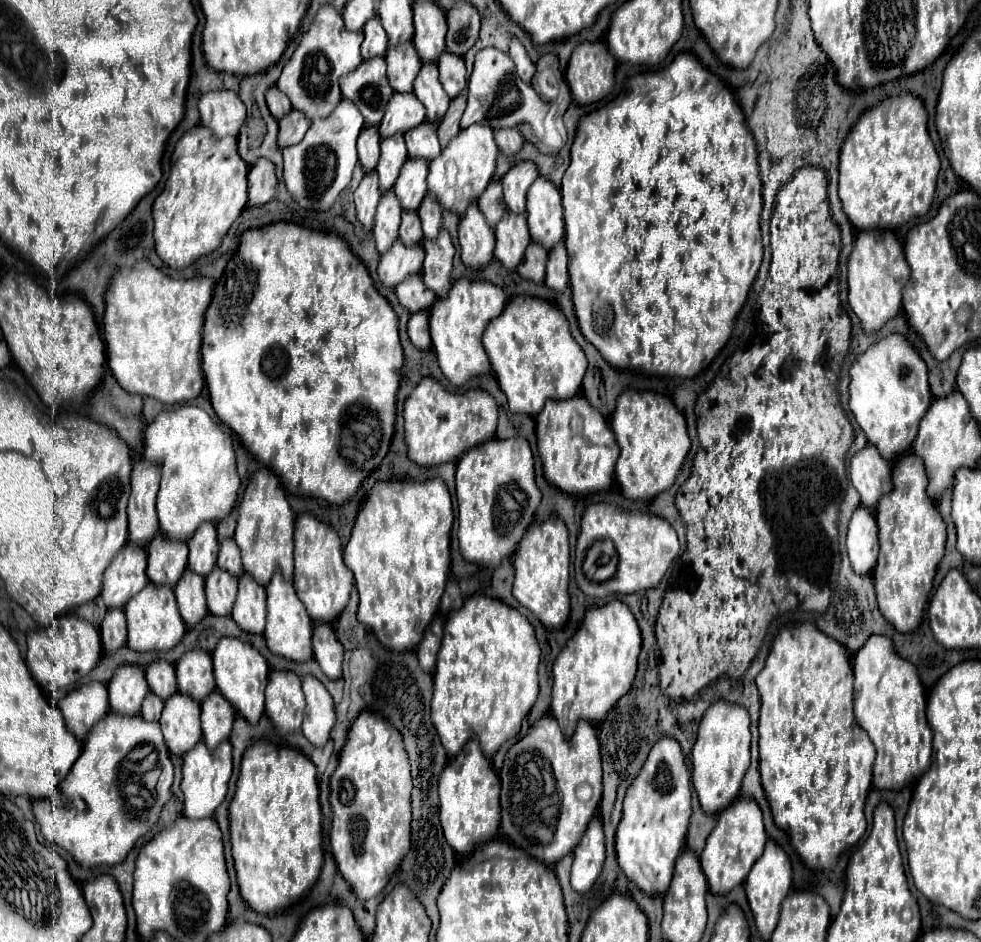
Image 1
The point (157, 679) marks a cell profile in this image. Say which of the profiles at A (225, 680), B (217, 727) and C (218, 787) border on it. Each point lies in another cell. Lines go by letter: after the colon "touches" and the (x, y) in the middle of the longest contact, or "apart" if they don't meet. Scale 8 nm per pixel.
A: apart
B: apart
C: apart

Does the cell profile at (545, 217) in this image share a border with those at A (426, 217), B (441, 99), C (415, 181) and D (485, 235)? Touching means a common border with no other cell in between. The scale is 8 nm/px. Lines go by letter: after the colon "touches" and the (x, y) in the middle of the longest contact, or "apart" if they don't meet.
A: apart
B: apart
C: apart
D: apart

